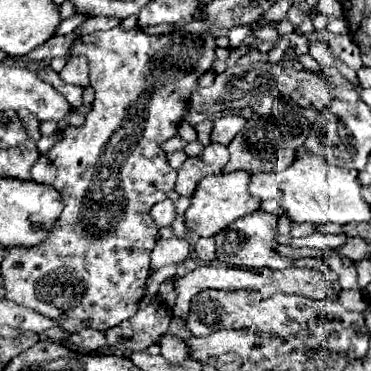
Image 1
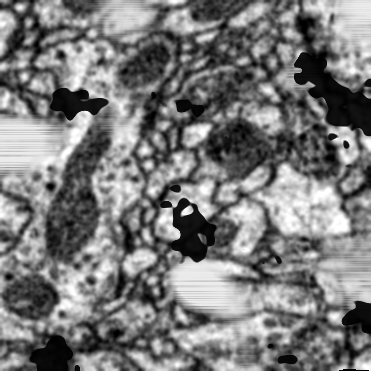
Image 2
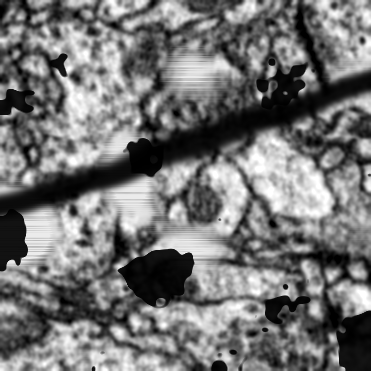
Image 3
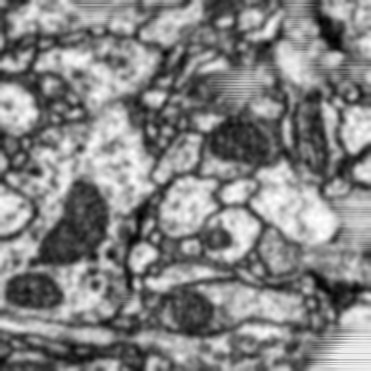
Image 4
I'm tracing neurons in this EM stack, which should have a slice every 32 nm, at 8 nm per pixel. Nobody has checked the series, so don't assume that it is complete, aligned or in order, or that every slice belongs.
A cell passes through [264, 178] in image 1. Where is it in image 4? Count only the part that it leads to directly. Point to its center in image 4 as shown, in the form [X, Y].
[235, 193]

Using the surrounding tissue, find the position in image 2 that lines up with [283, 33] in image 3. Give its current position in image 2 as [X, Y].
[285, 35]

